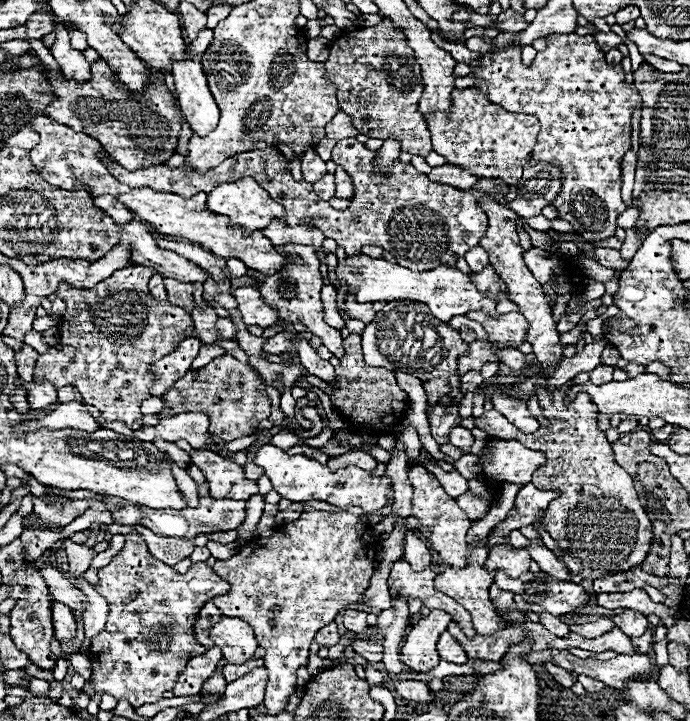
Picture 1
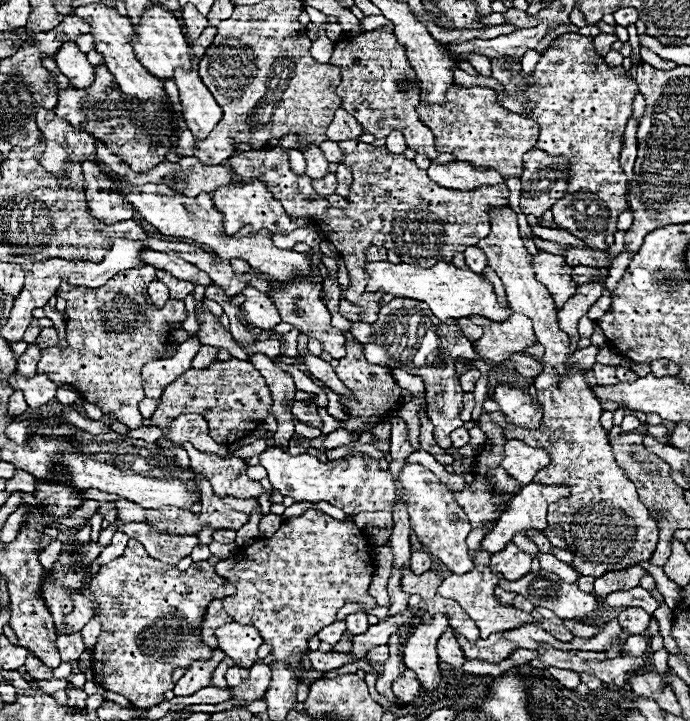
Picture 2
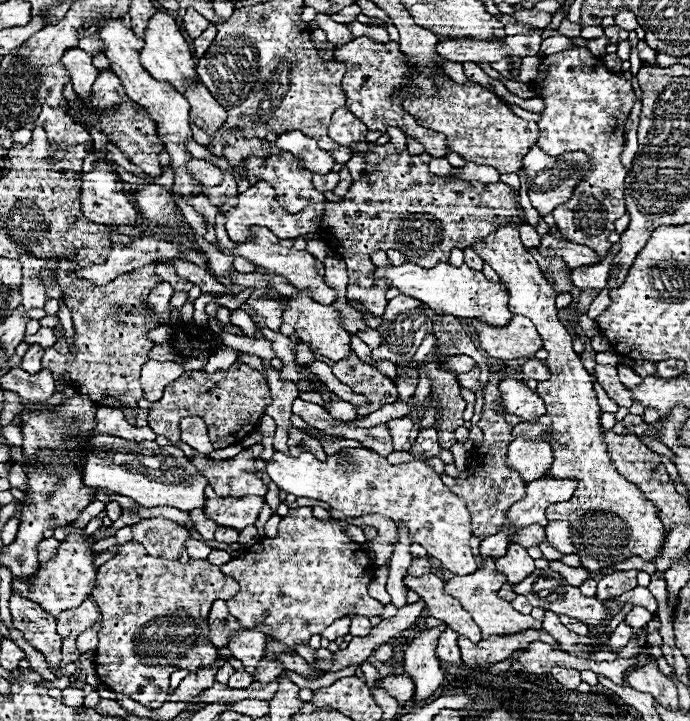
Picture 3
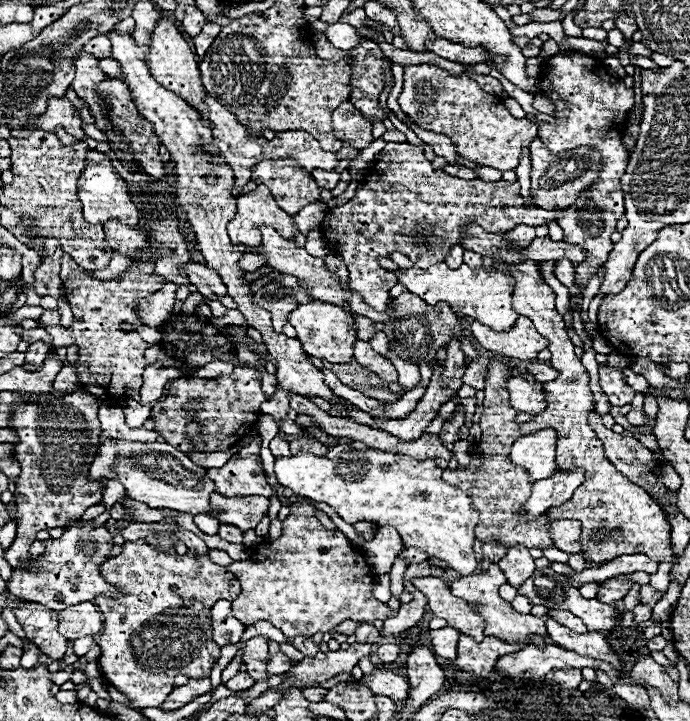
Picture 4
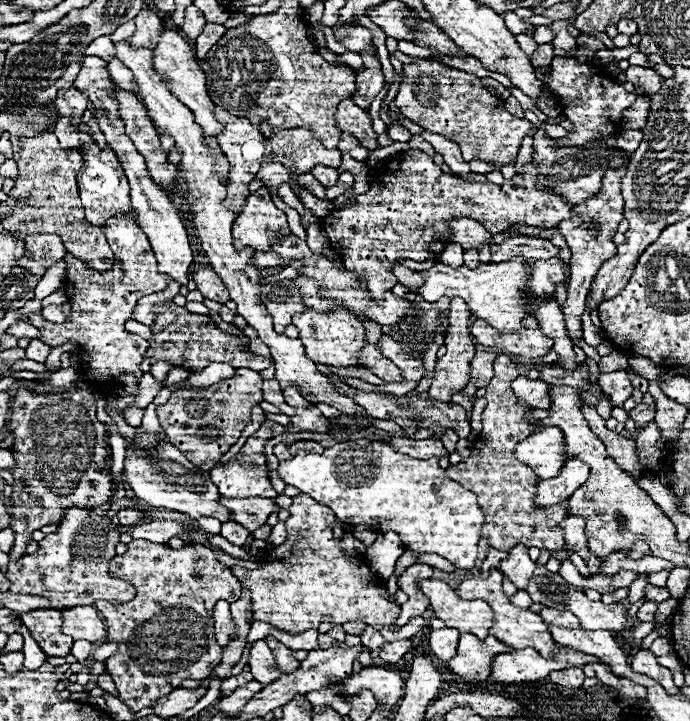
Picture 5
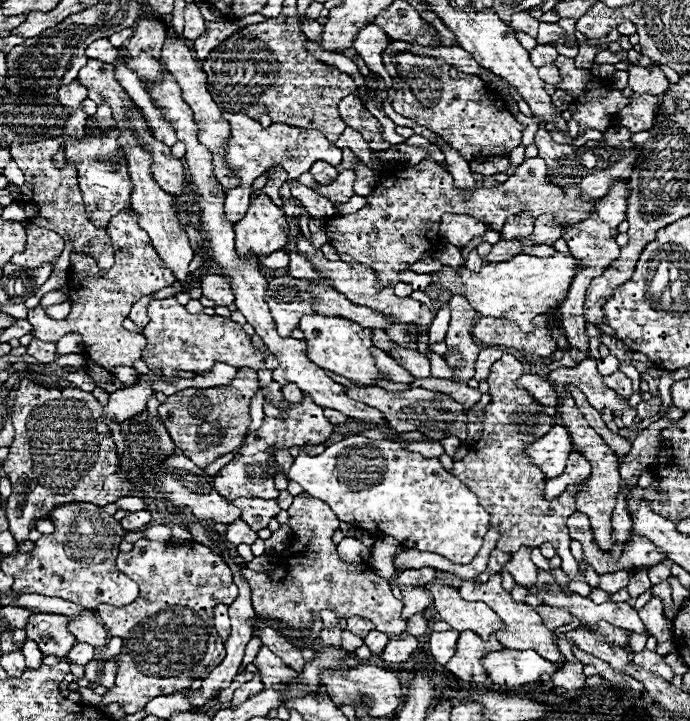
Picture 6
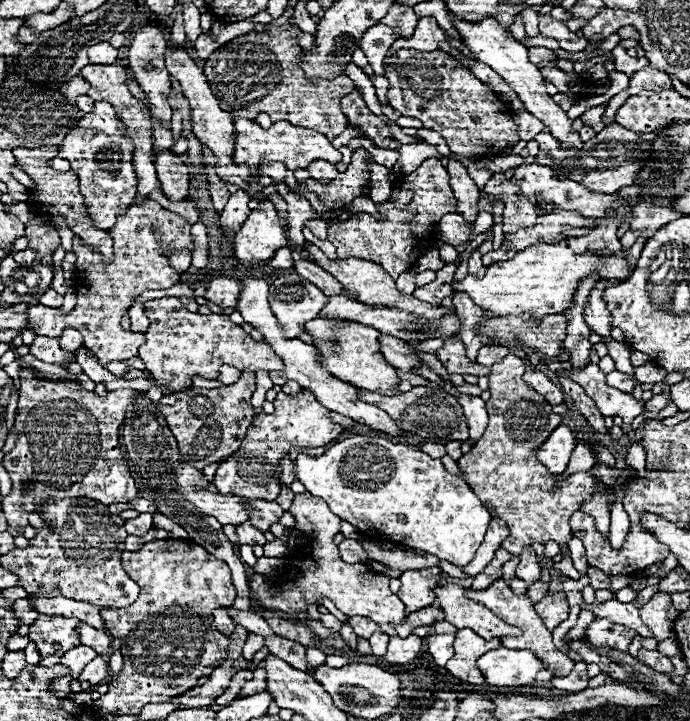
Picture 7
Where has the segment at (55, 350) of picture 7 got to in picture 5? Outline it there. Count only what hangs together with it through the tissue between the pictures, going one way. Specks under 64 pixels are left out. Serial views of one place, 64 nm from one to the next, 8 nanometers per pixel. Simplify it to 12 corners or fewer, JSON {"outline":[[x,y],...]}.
{"outline":[[34,338],[26,358],[46,362],[52,346]]}

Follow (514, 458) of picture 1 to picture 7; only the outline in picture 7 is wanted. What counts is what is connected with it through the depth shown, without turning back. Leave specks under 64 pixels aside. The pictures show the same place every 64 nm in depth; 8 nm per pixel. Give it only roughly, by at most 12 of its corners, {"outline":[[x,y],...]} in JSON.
{"outline":[[560,424],[538,448],[538,460],[564,474],[578,444],[568,424]]}

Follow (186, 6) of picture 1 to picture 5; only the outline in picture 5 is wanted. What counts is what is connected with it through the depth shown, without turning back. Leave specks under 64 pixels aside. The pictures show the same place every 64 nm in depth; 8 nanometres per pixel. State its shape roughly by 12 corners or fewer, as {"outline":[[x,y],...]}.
{"outline":[[194,4],[186,8],[186,22],[182,26],[188,38],[202,34],[206,24]]}

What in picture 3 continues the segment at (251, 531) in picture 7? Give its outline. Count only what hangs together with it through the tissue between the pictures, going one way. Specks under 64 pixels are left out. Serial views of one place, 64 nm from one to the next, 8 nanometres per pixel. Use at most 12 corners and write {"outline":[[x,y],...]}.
{"outline":[[218,526],[214,538],[218,542],[238,542],[238,530]]}

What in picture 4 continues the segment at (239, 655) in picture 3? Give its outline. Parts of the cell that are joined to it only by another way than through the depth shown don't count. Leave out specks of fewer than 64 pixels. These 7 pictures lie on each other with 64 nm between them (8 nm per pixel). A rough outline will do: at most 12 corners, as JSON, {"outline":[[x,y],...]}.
{"outline":[[264,636],[238,642],[254,680],[268,680],[268,642]]}

